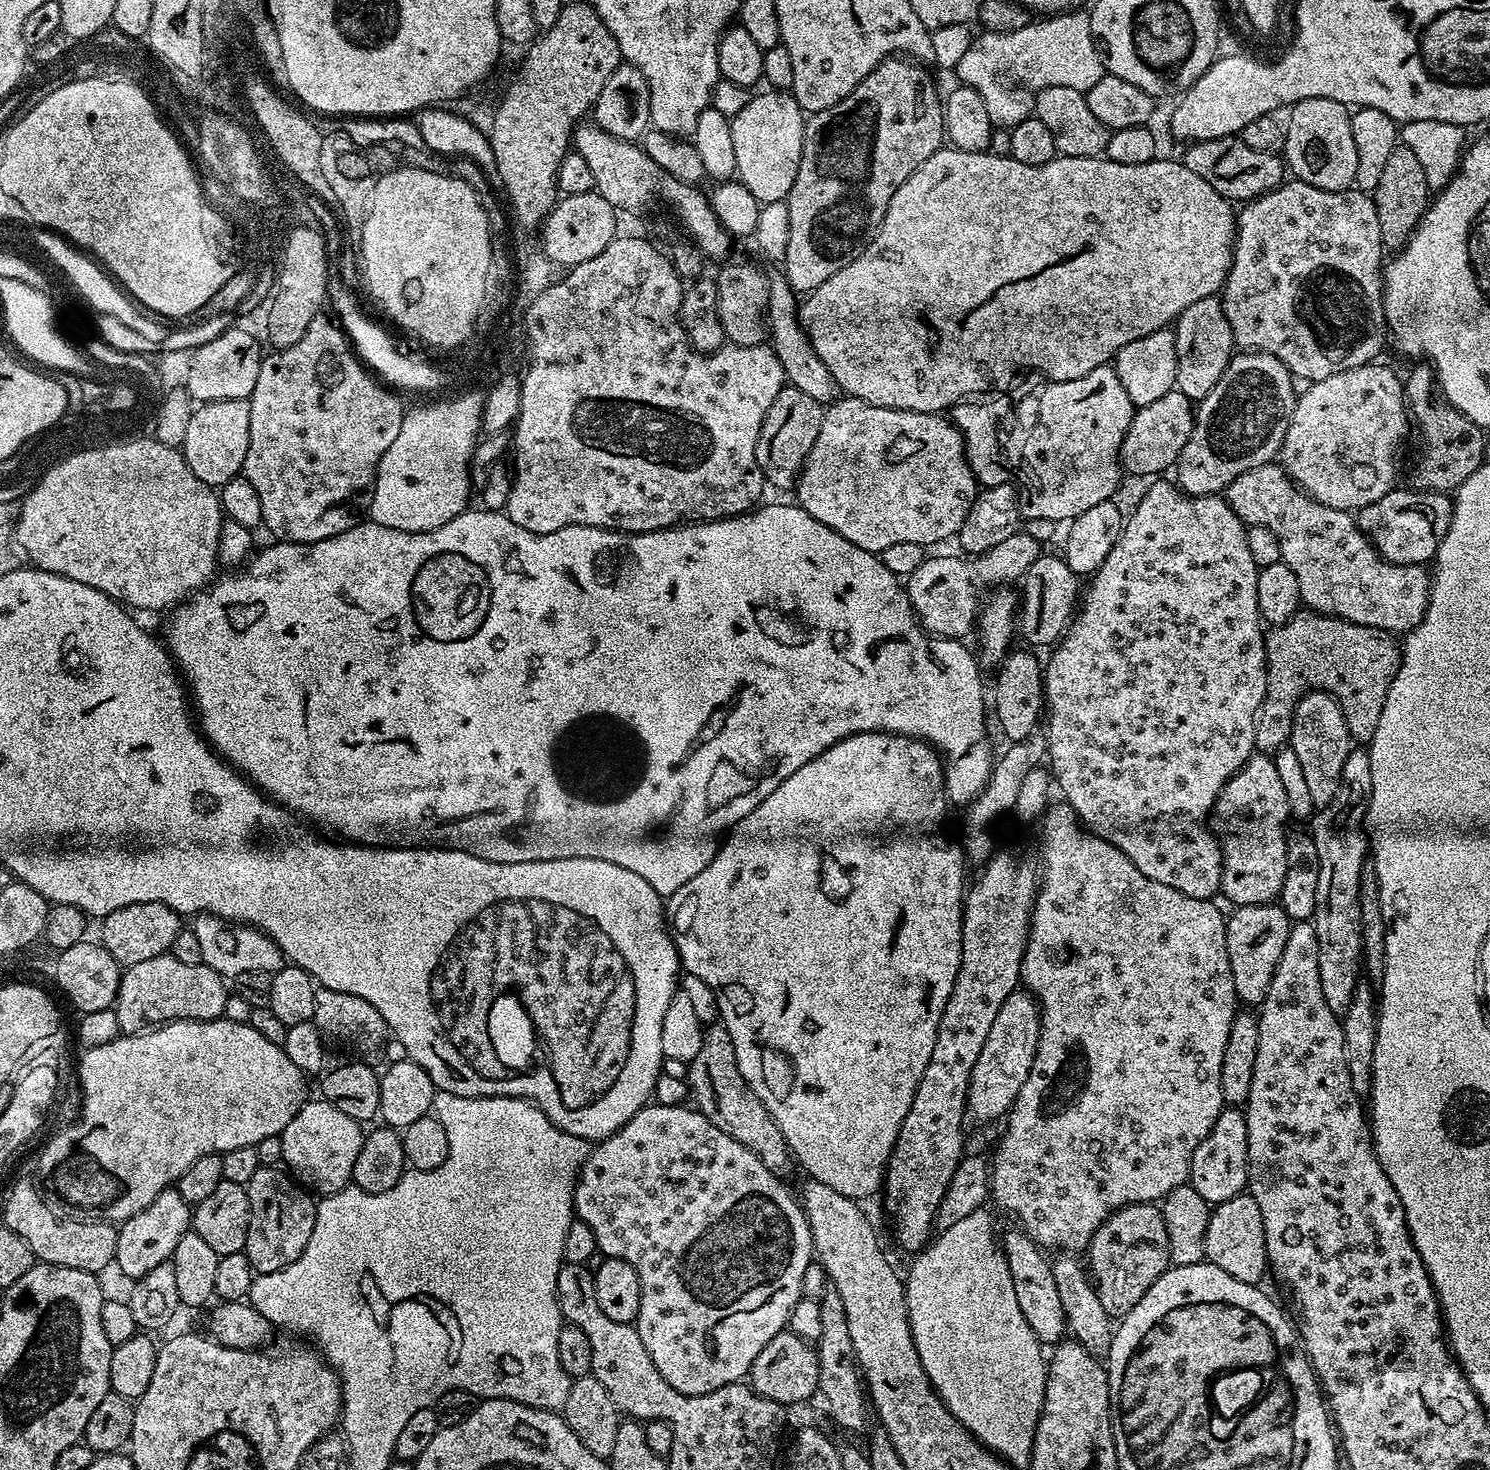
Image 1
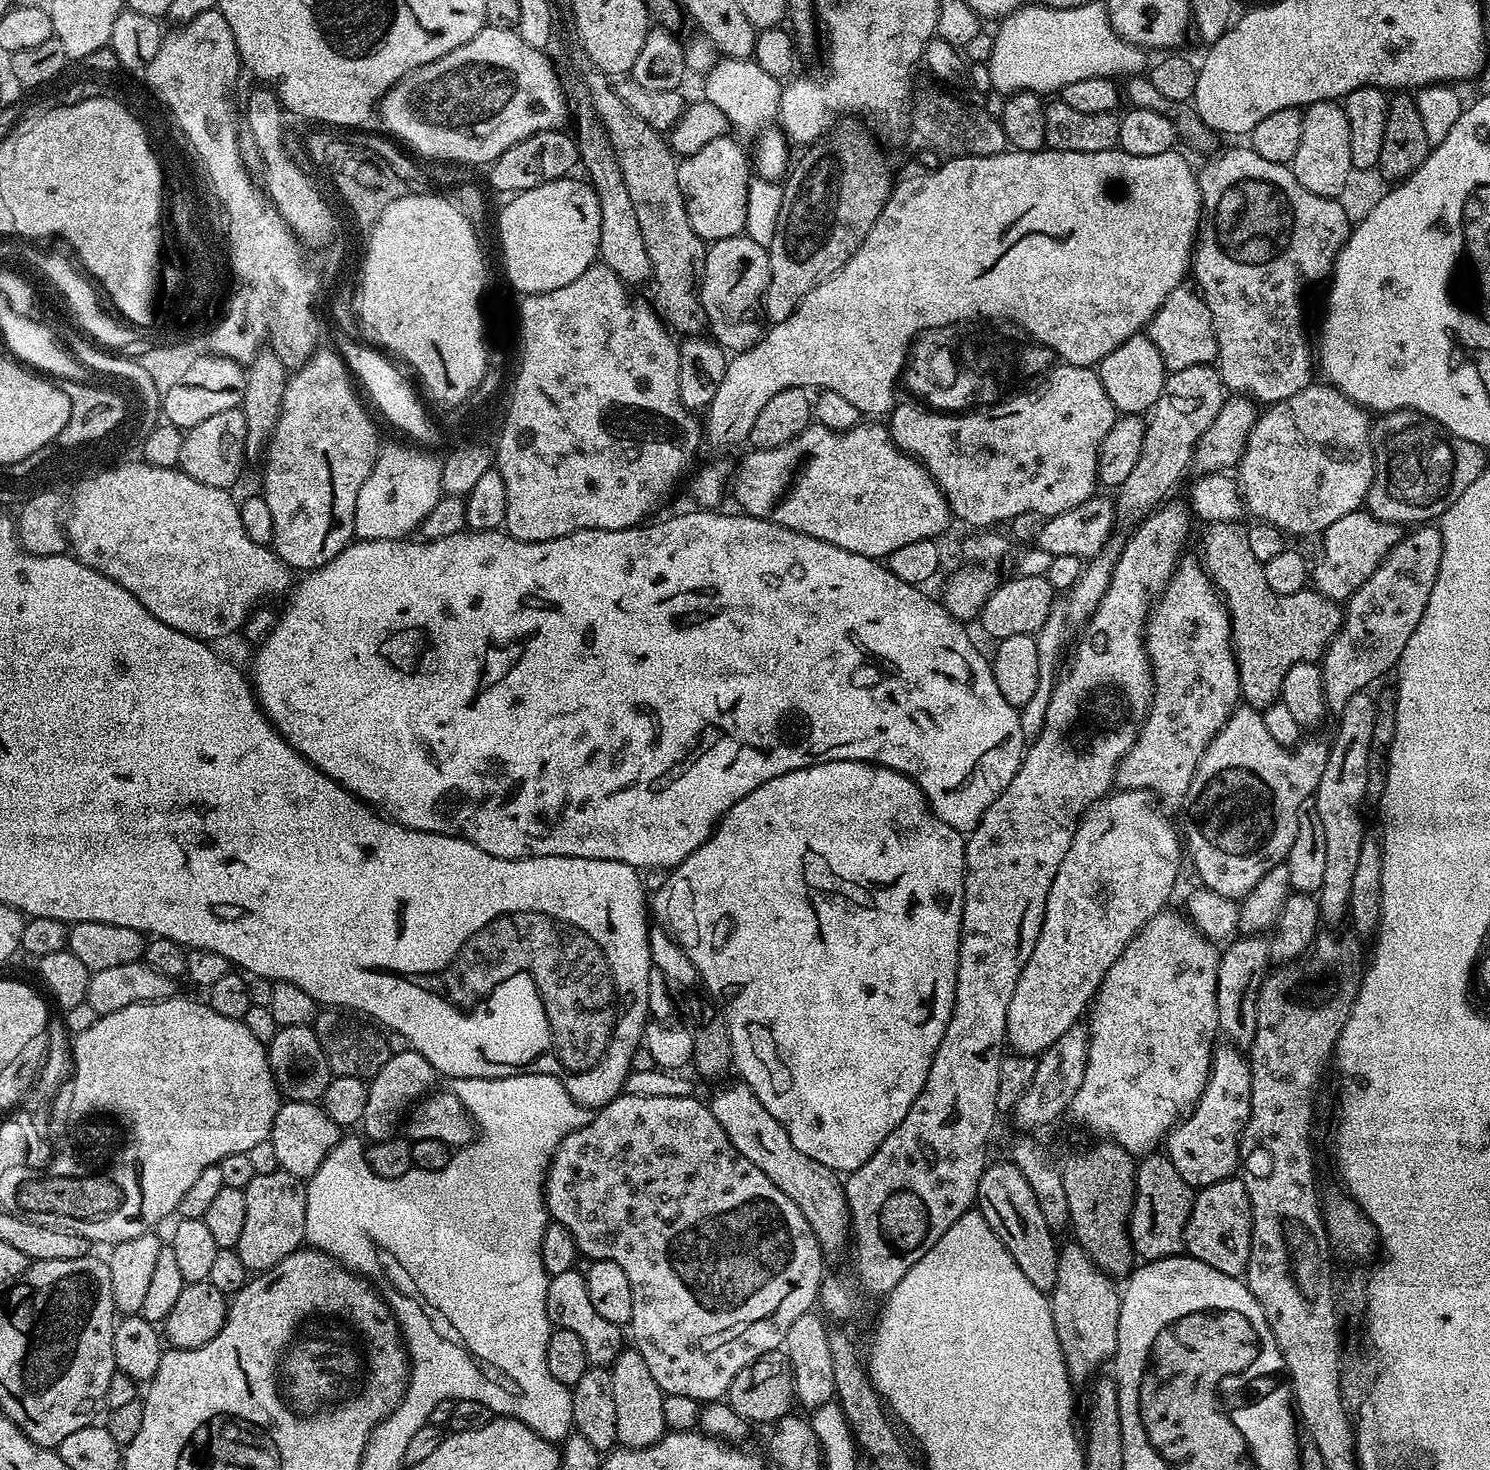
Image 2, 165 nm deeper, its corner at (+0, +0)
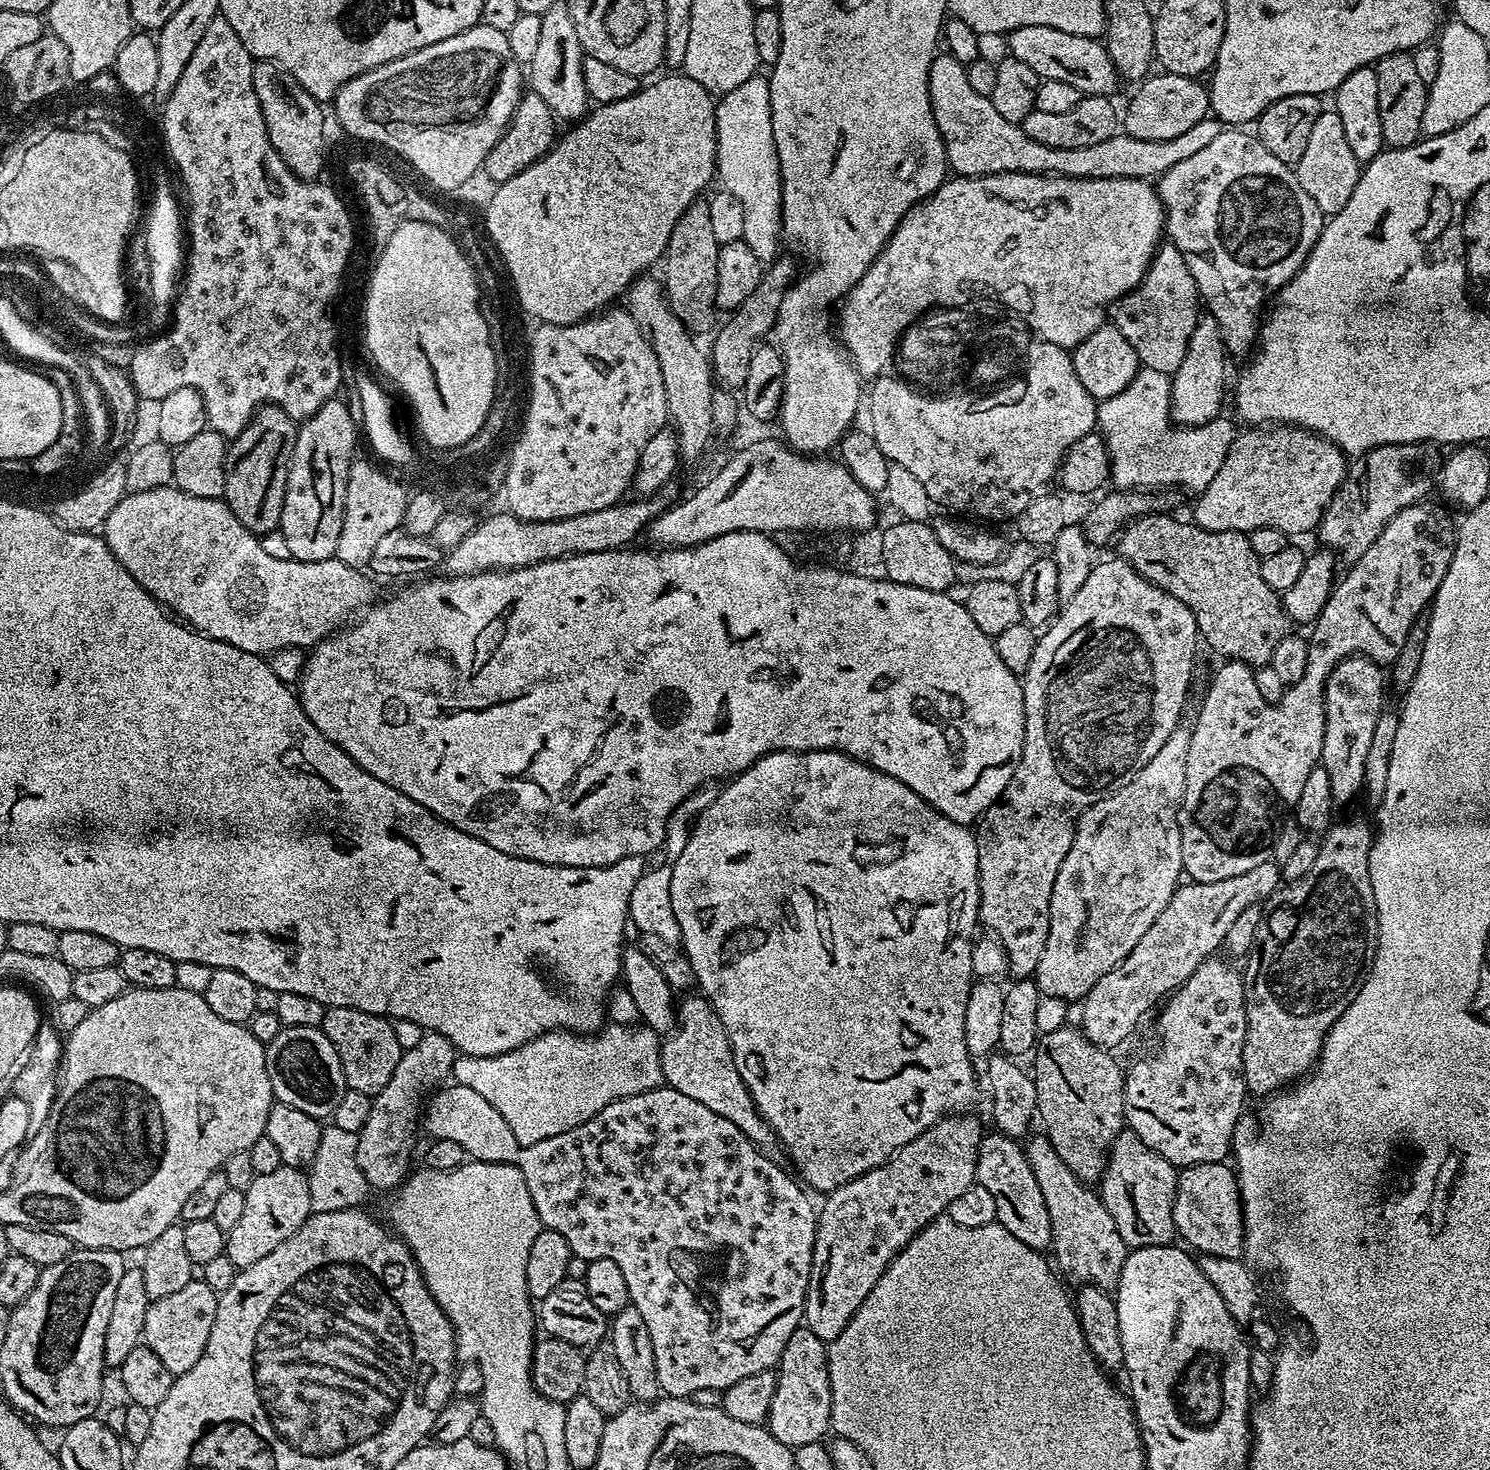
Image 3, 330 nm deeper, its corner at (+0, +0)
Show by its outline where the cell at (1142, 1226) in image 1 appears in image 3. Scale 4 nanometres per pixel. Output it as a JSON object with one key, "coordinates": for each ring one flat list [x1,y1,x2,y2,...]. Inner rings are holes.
{"coordinates":[[1065,1026,1045,1032,1034,1049,1037,1088,1036,1115,1044,1123,1043,1135,1058,1150,1058,1158,1070,1166,1079,1180,1099,1181,1108,1166,1108,1152,1114,1138,1124,1131,1125,1069,1113,1053,1084,1037,1083,1031]]}

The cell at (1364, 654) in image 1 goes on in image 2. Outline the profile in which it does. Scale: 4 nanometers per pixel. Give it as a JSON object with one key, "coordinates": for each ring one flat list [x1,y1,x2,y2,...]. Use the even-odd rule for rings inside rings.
{"coordinates":[[1218,522,1205,529,1198,559,1228,608,1240,694,1247,707,1263,710,1281,699,1282,682,1290,666,1298,662,1314,664,1323,657,1340,628,1342,608,1311,587,1298,594,1276,596,1266,586,1263,564,1250,551,1250,538,1243,523]]}

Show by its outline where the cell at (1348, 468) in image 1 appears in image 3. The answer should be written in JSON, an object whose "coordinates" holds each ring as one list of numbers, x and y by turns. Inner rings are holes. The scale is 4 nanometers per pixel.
{"coordinates":[[1281,424,1279,426,1252,426,1247,430,1241,431,1234,443,1230,446,1230,454,1226,454,1226,462,1222,462,1218,474,1214,474,1214,478,1210,481,1210,486,1204,489,1195,497,1196,509,1193,510,1191,519,1199,528,1205,528,1211,532,1225,532,1226,530,1234,530,1235,532,1253,532,1258,530,1258,526,1274,526,1274,530,1282,530,1289,538,1296,538,1303,532,1319,529,1320,519,1324,517,1324,512,1330,506,1330,502,1334,498,1340,485,1344,483,1349,475,1346,454,1334,442,1330,442,1326,437,1318,432,1311,432,1309,428,1302,428,1295,424]]}

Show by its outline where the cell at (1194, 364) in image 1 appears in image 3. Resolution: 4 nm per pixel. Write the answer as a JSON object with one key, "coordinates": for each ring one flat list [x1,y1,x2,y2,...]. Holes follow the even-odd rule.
{"coordinates":[[1164,242,1156,249,1139,286,1116,301,1110,320,1122,338,1134,346,1134,354,1138,354,1143,367,1173,374,1186,355,1201,304,1200,291,1196,289,1190,266,1186,266,1186,258,1172,243]]}

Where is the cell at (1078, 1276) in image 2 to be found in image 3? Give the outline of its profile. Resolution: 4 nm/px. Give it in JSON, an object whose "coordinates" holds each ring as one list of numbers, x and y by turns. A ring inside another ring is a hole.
{"coordinates":[[1029,1135,1023,1150,1030,1162,1030,1170,1034,1170,1038,1190,1042,1190,1046,1211,1050,1213,1050,1252,1054,1257,1055,1267,1065,1277,1068,1275,1070,1279,1077,1280,1077,1285,1105,1290,1115,1289,1130,1249,1126,1242,1122,1242,1122,1234,1118,1234,1118,1226,1114,1226,1110,1210,1106,1210,1099,1195,1093,1189,1091,1192,1088,1189,1091,1187,1085,1181,1079,1180,1070,1170,1070,1166,1066,1166,1066,1162,1058,1158,1058,1150,1050,1146,1047,1136]]}

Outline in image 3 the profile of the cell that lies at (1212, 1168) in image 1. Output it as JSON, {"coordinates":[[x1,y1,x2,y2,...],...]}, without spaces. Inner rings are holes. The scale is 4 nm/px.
{"coordinates":[[1213,958,1202,962,1202,966,1198,966,1198,970,1194,970,1194,974,1190,974,1188,981,1163,1001,1162,1007,1159,1009,1159,1012,1161,1011,1160,1017,1156,1020,1156,1037,1153,1038,1152,1045,1132,1065,1127,1065,1124,1078,1124,1119,1127,1127,1132,1128,1134,1134,1138,1134,1138,1138,1142,1138,1142,1142,1146,1142,1146,1146,1150,1146,1150,1150,1162,1154,1162,1158,1166,1158,1181,1169,1189,1168,1195,1164,1223,1161,1224,1155,1227,1157,1232,1151,1234,1130,1238,1126,1241,1116,1245,1115,1246,1112,1246,1108,1244,1108,1246,1089,1244,1086,1244,1067,1242,1066,1242,1054,1246,1042,1246,1002,1244,1001,1246,980,1241,969,1239,972,1234,965,1227,964,1227,962,1232,962,1220,959]]}

